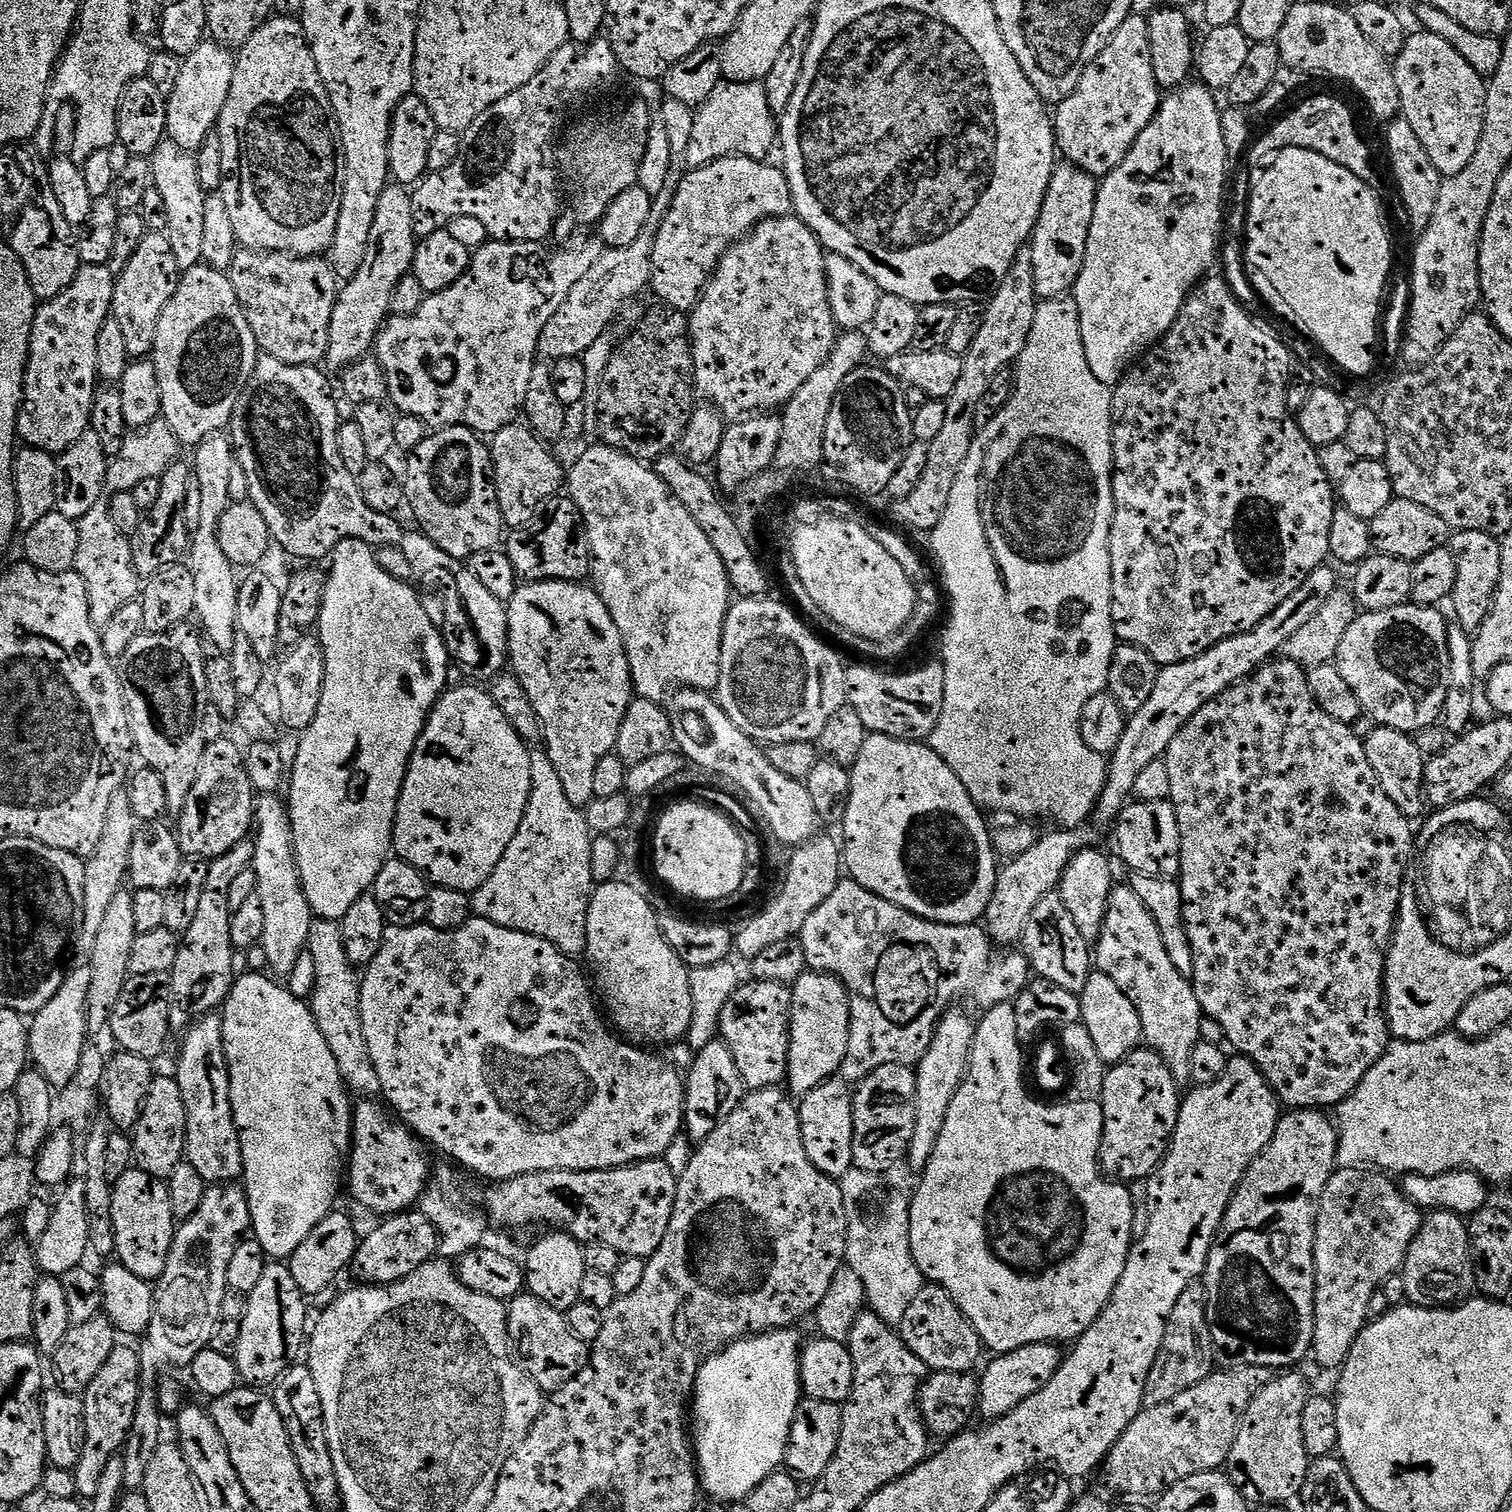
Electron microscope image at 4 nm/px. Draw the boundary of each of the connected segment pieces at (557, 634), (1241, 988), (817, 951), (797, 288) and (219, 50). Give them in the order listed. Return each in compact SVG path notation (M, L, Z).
M537 580L525 583L520 586L514 594L512 600L506 604L509 616L509 652L511 671L522 682L526 694L530 694L530 702L534 702L534 710L538 710L538 718L544 727L543 743L550 762L554 762L554 770L558 773L558 779L562 782L562 790L566 790L566 798L570 798L570 806L581 810L590 806L590 802L596 797L594 794L594 774L596 773L598 762L602 758L613 755L618 730L622 726L622 718L626 710L634 699L634 689L632 687L632 675L630 666L626 658L626 650L622 642L622 634L618 634L618 626L614 626L614 618L610 618L610 610L602 602L602 598L596 593L595 588L584 582L573 582L570 580Z
M1273 658L1252 673L1248 679L1241 680L1233 688L1227 688L1222 694L1218 694L1213 700L1206 702L1202 706L1202 710L1198 710L1198 714L1194 714L1190 718L1190 722L1186 722L1186 726L1182 726L1182 730L1178 730L1174 742L1170 742L1168 751L1163 757L1166 769L1170 772L1170 799L1178 814L1178 830L1180 831L1178 883L1184 899L1184 925L1188 931L1190 946L1194 954L1194 970L1190 979L1194 994L1200 1003L1200 1011L1207 1019L1209 1016L1224 1031L1225 1038L1236 1047L1235 1051L1239 1055L1245 1056L1247 1060L1254 1062L1254 1066L1258 1066L1260 1073L1267 1078L1268 1084L1276 1091L1277 1100L1280 1101L1281 1105L1292 1110L1297 1108L1320 1110L1325 1107L1323 1104L1329 1104L1329 1106L1341 1104L1362 1082L1364 1075L1376 1065L1378 1058L1382 1058L1382 1054L1387 1050L1390 1043L1388 1013L1384 999L1384 963L1388 961L1388 946L1391 944L1392 934L1396 930L1396 914L1400 911L1400 891L1406 886L1404 871L1407 870L1408 859L1412 856L1412 828L1408 825L1411 824L1409 817L1402 815L1398 806L1394 806L1394 802L1390 802L1386 790L1382 790L1382 782L1378 782L1378 774L1374 774L1374 766L1370 766L1370 762L1366 758L1363 739L1359 735L1356 737L1352 731L1353 729L1349 725L1330 718L1330 714L1323 712L1318 706L1318 702L1314 702L1314 694L1310 694L1310 686L1308 685L1308 673L1301 664L1295 664L1293 660L1287 658Z
M851 878L841 879L840 885L830 894L830 898L826 898L826 902L822 902L812 911L810 918L806 918L798 939L802 950L806 954L808 968L814 972L826 972L830 976L836 976L844 983L844 988L848 991L850 1038L848 1039L846 1058L842 1058L838 1076L849 1086L855 1086L861 1080L865 1080L871 1072L878 1070L878 1066L890 1066L891 1064L915 1066L919 1064L920 1059L926 1054L926 1050L930 1046L932 1036L936 1033L936 1023L940 1021L945 1012L953 1007L952 999L955 996L962 995L967 990L968 984L974 983L987 970L988 959L991 958L992 951L994 951L994 945L989 940L987 931L979 923L939 924L933 920L924 920L913 912L907 912L904 908L899 908L894 902L886 902L886 898L868 892L859 882Z
M795 214L786 216L772 216L769 220L763 220L756 225L743 240L733 244L732 248L720 259L720 265L716 267L716 272L712 275L712 280L700 296L699 302L693 306L688 316L688 334L692 337L692 357L694 366L692 367L692 379L694 388L701 397L704 396L711 407L724 413L728 418L744 418L749 414L760 414L765 410L776 410L787 404L789 398L798 394L798 389L826 362L830 350L834 346L838 335L838 329L834 322L834 314L830 310L830 298L828 297L828 275L824 269L824 258L826 249L814 233L800 221L800 217Z
M203 42L190 55L183 57L180 73L176 76L176 85L168 96L168 130L167 139L173 140L182 150L193 154L199 153L199 148L208 140L208 135L213 135L214 129L220 123L222 106L226 106L226 98L230 94L230 82L234 82L236 69L235 55L229 49L223 48L215 42Z

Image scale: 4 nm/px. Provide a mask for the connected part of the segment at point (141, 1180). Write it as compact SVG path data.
M135 1166L122 1173L115 1181L114 1232L116 1234L115 1255L130 1274L149 1282L159 1281L166 1270L172 1239L176 1237L178 1221L170 1206L168 1185L163 1179L146 1174Z

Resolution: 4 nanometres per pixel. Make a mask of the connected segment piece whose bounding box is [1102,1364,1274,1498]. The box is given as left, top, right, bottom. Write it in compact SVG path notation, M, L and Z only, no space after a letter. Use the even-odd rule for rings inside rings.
M1241 1364L1231 1370L1213 1371L1202 1382L1190 1386L1190 1390L1182 1390L1178 1398L1140 1411L1104 1459L1102 1473L1109 1486L1116 1492L1125 1492L1128 1498L1156 1498L1179 1480L1223 1469L1240 1419L1250 1402L1274 1379L1271 1368Z

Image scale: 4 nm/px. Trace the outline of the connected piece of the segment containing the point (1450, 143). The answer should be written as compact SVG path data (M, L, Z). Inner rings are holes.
M1416 30L1416 33L1412 32L1407 37L1401 52L1394 57L1394 71L1403 119L1414 126L1414 134L1418 134L1422 146L1426 146L1426 154L1430 154L1430 162L1434 162L1441 177L1457 176L1466 170L1466 162L1474 158L1474 150L1478 150L1478 138L1482 138L1485 77L1479 76L1474 66L1470 66L1470 62L1466 62L1466 58L1462 58L1462 54L1458 54L1450 42L1423 30Z

